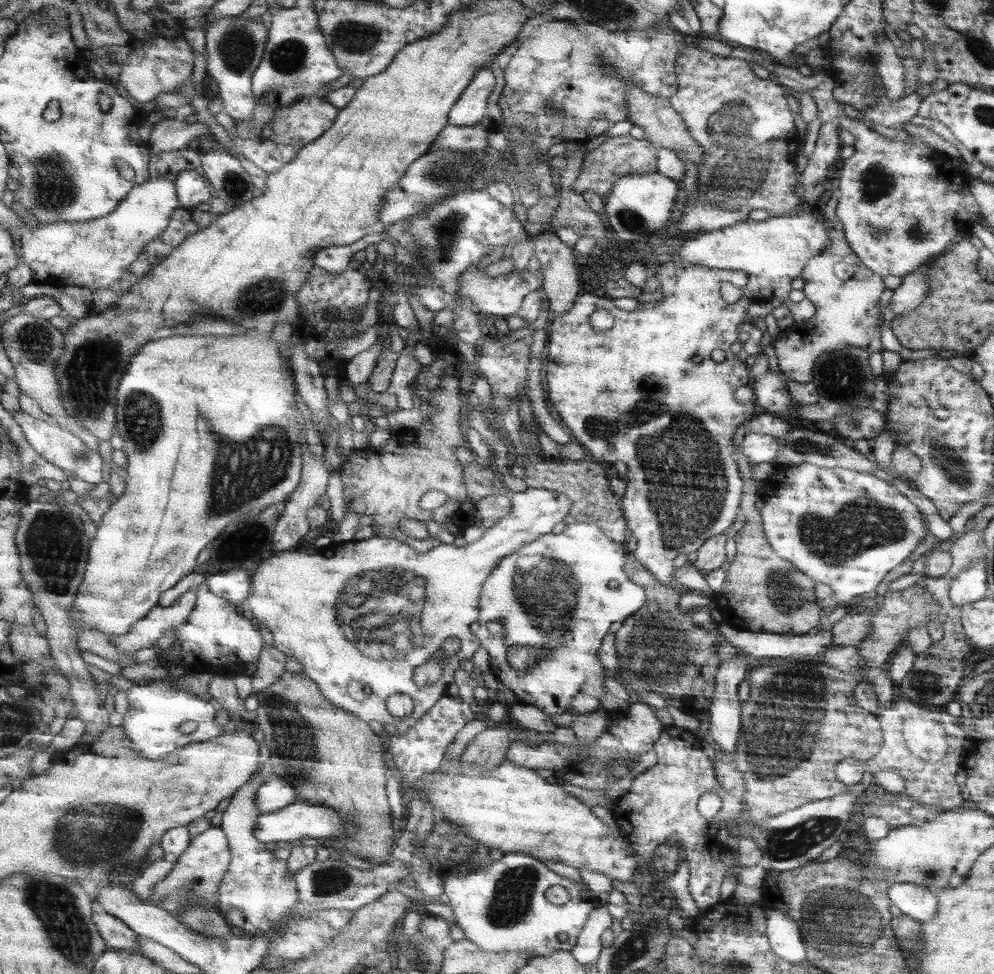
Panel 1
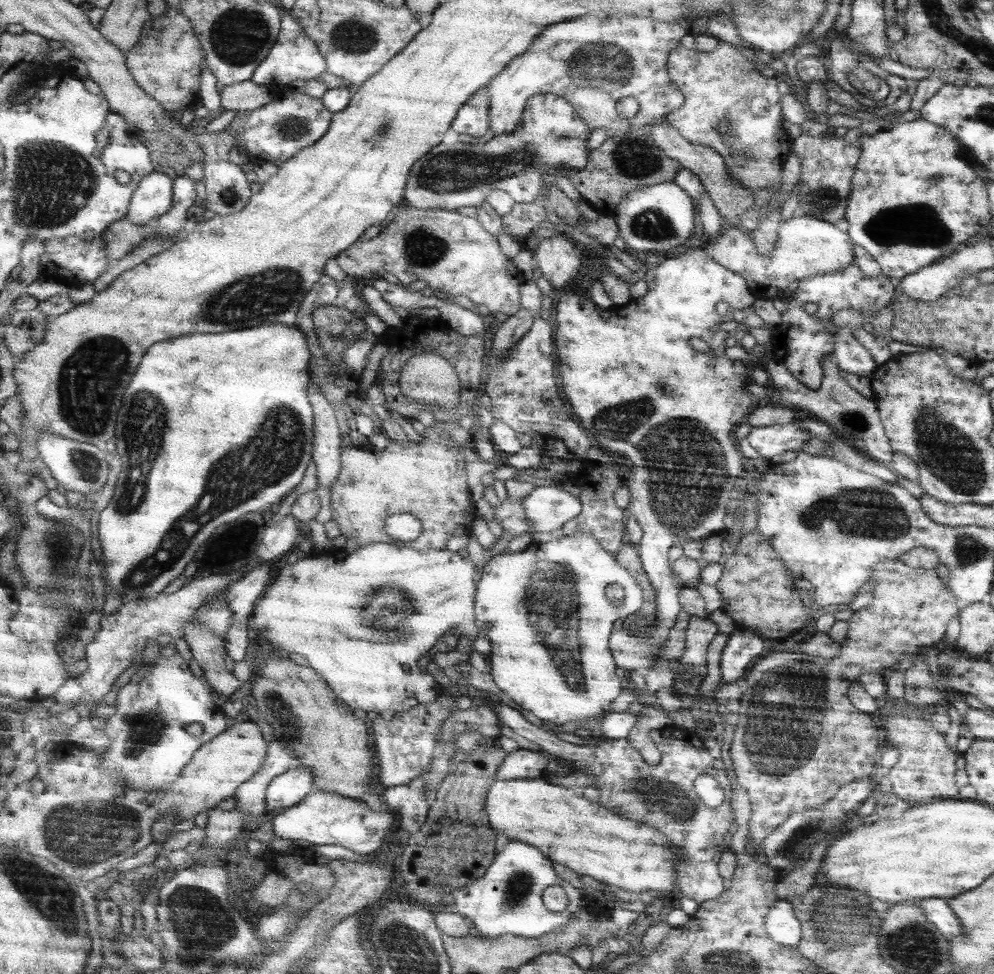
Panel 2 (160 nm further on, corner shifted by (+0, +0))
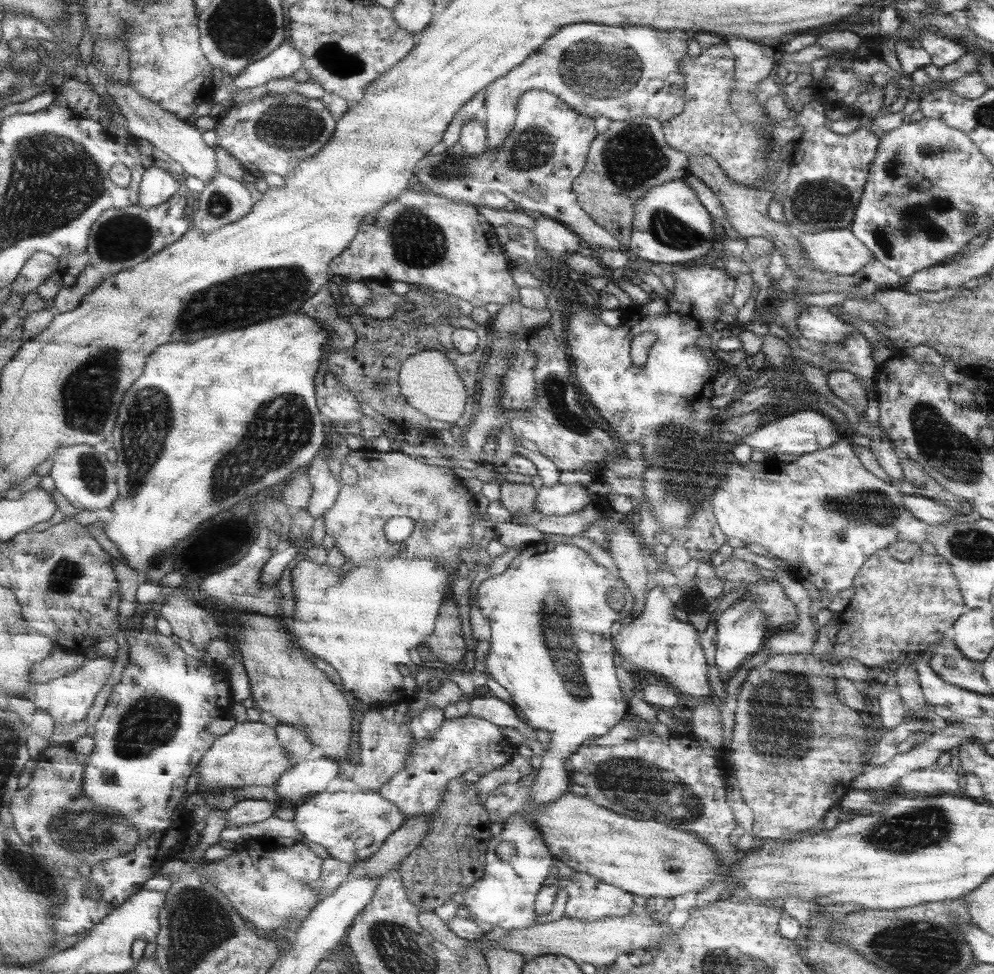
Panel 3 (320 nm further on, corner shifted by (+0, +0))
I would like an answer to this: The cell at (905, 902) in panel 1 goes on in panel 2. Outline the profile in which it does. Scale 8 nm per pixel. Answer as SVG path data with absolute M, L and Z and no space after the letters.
M924 898L923 900L916 900L913 904L921 909L927 922L930 922L935 930L939 930L939 934L951 938L951 936L959 936L963 932L955 914L947 906L947 899Z

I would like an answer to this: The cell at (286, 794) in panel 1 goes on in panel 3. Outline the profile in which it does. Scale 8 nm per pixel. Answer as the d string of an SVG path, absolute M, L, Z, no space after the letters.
M323 757L296 764L276 786L278 802L297 806L310 796L325 792L329 780L339 777L342 770L343 766Z

